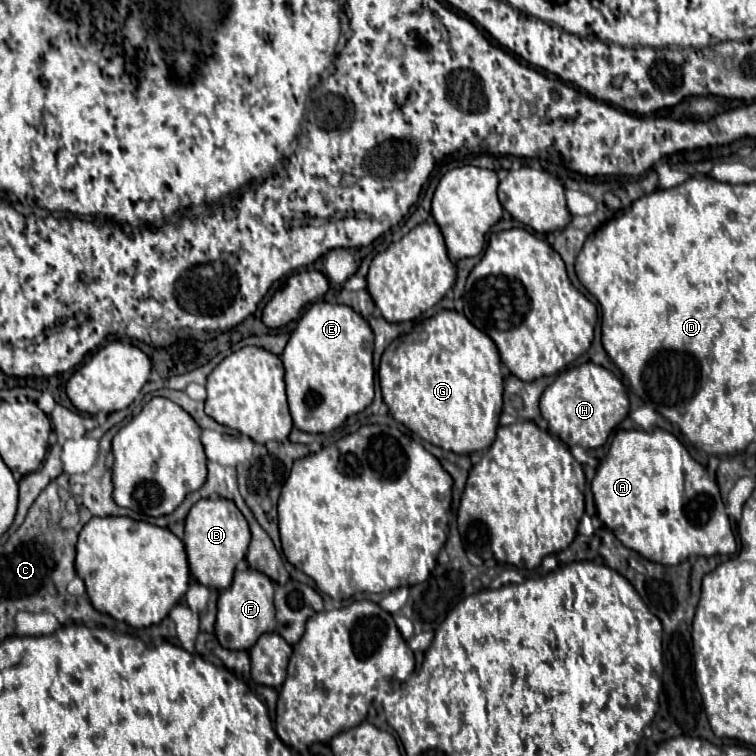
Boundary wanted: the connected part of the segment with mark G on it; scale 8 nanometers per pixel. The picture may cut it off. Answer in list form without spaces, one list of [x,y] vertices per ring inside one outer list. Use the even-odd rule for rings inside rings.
[[[443,310],[427,319],[419,328],[391,342],[391,346],[387,346],[381,356],[379,384],[383,402],[387,404],[391,416],[421,440],[427,440],[455,454],[485,450],[495,440],[504,390],[499,350],[487,334],[477,330],[463,314],[455,310]]]

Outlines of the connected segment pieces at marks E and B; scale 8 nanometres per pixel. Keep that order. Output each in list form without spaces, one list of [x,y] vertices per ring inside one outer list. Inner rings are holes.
[[[315,302],[289,336],[281,356],[293,424],[301,432],[323,434],[373,402],[373,334],[367,322],[349,306]]]
[[[205,498],[199,500],[185,518],[185,552],[189,562],[189,572],[193,578],[209,588],[225,590],[231,580],[235,566],[245,558],[247,546],[251,540],[251,532],[247,526],[247,520],[237,510],[233,502],[227,502],[225,498]]]

